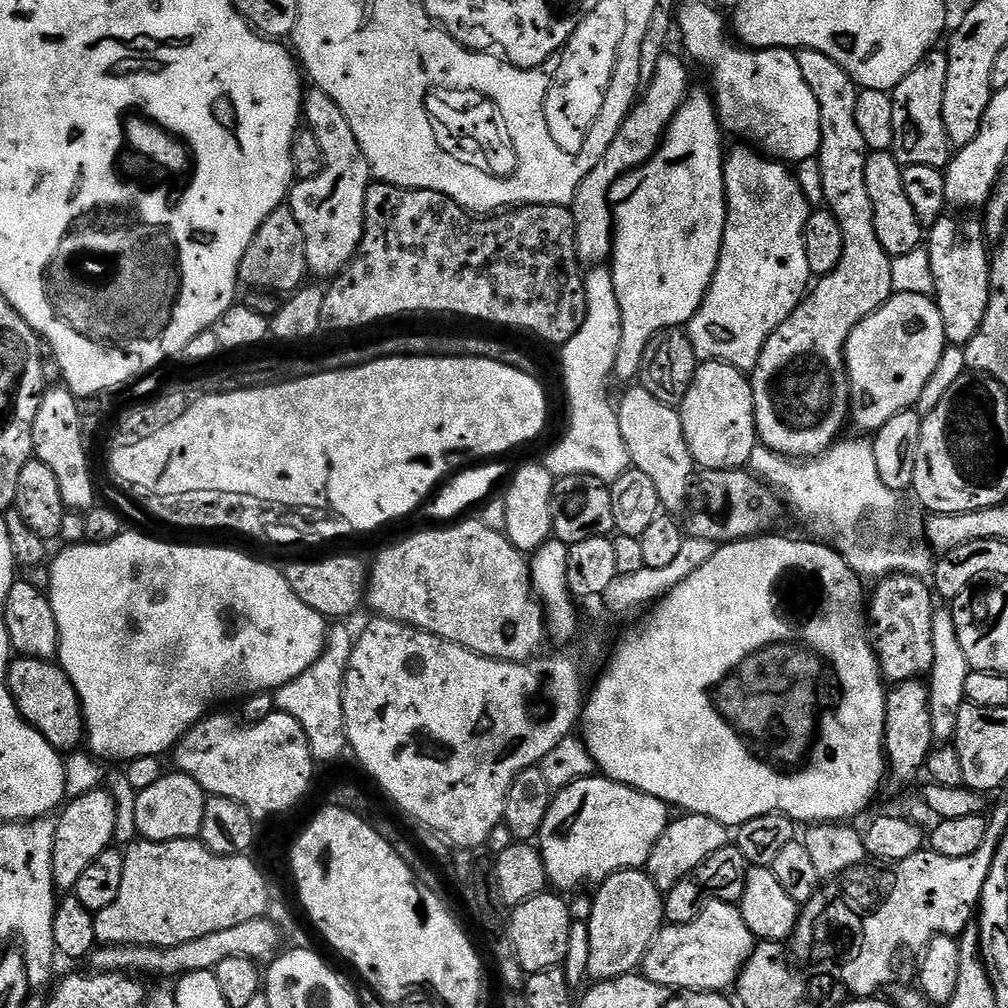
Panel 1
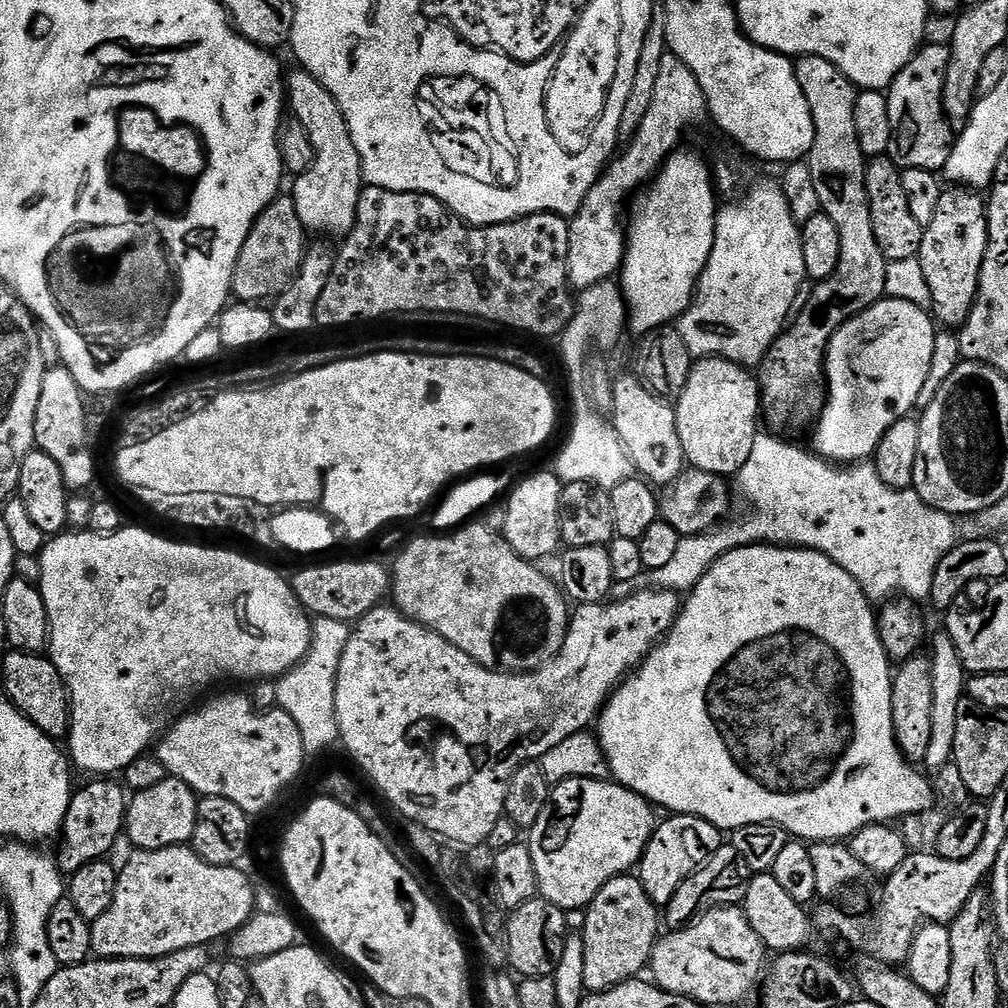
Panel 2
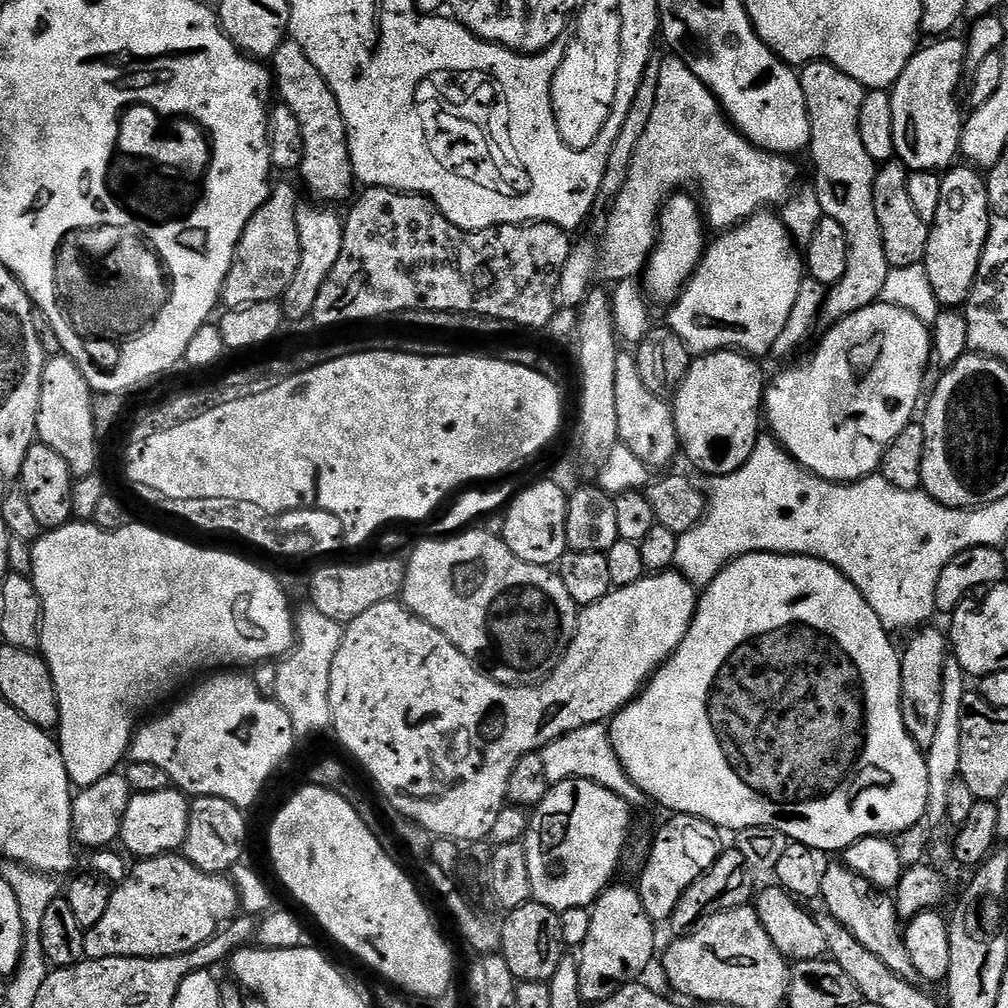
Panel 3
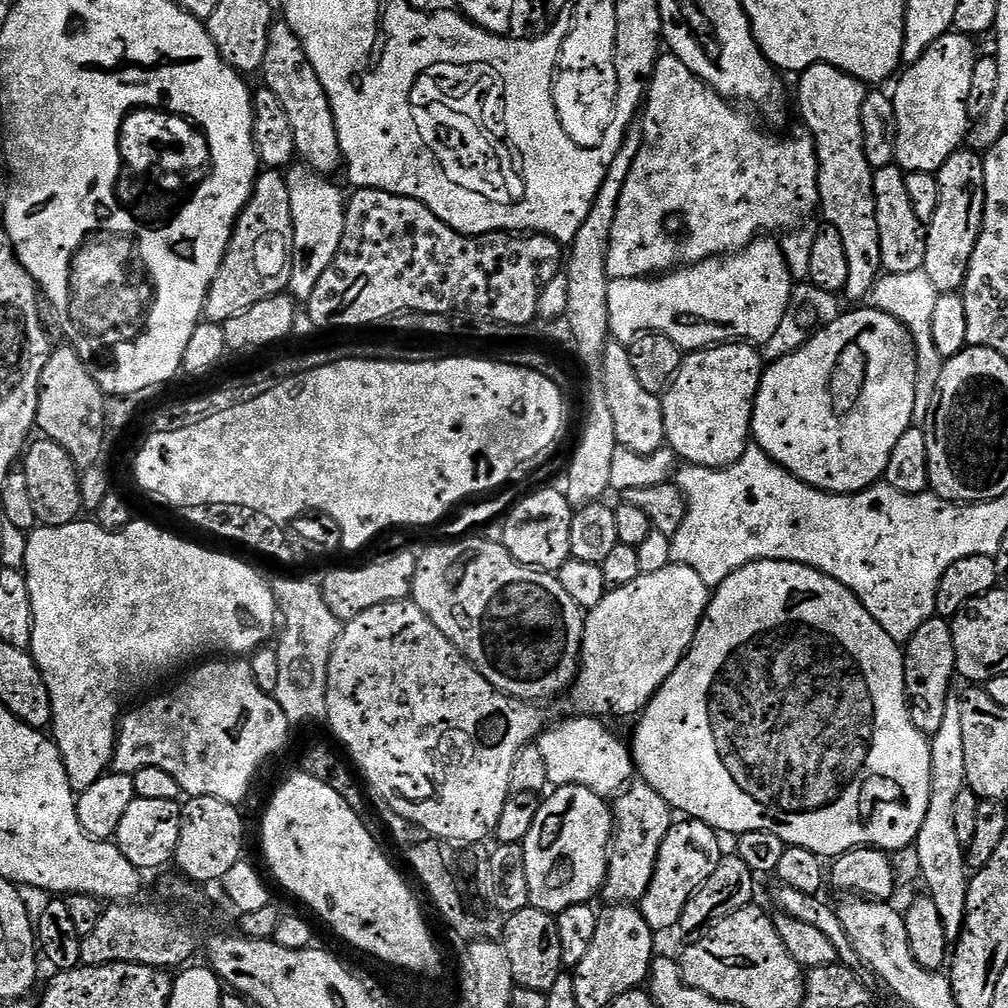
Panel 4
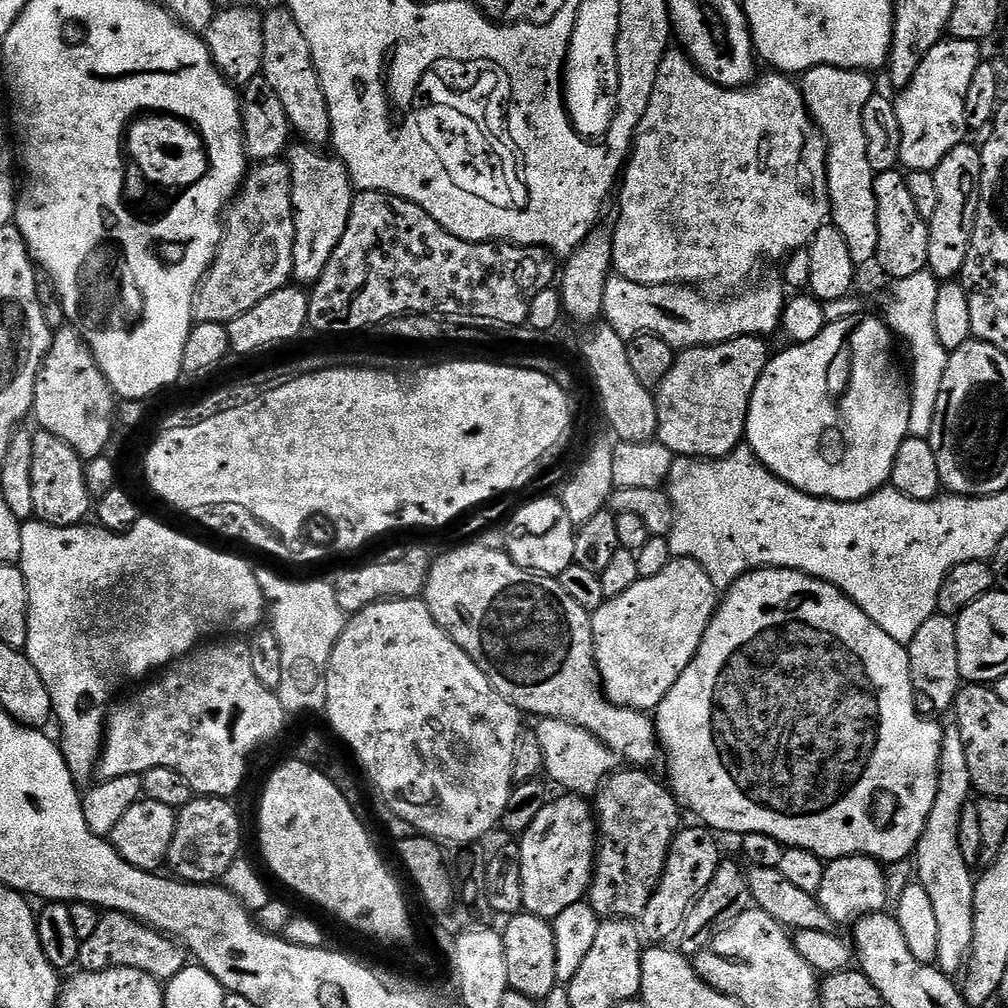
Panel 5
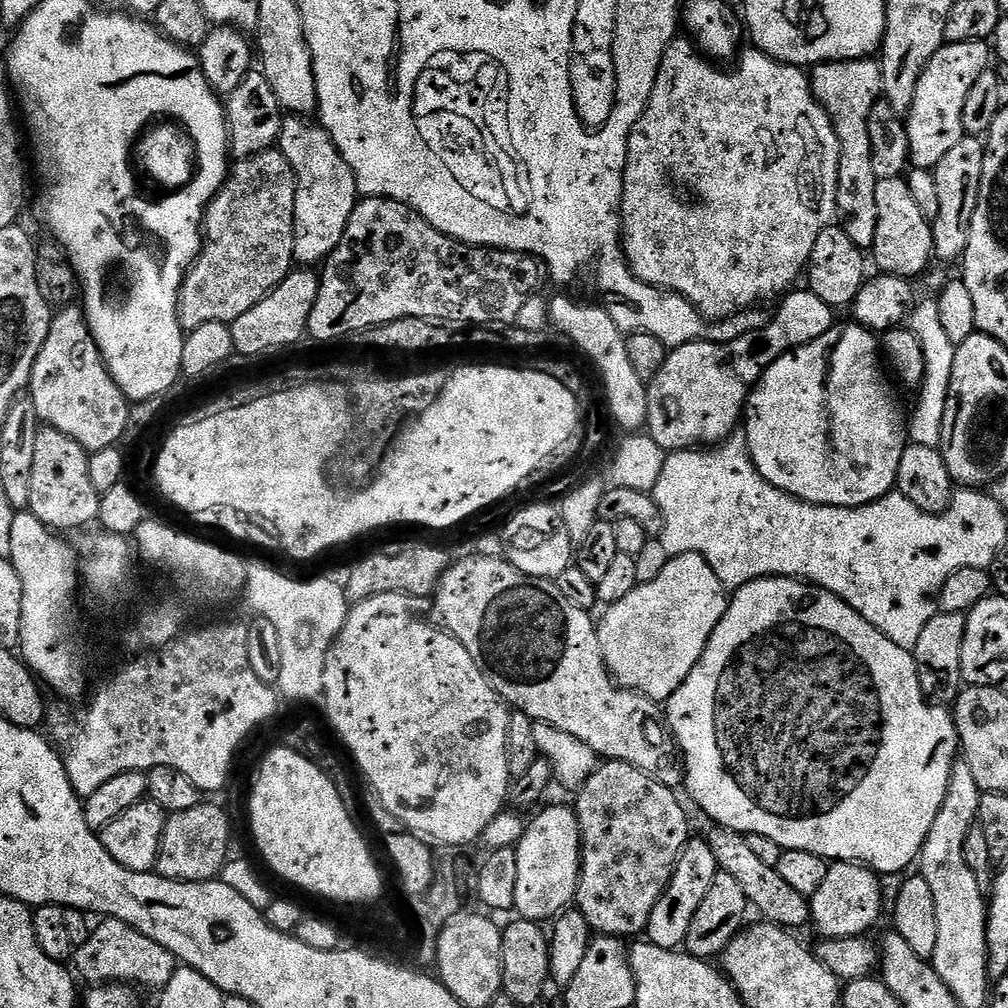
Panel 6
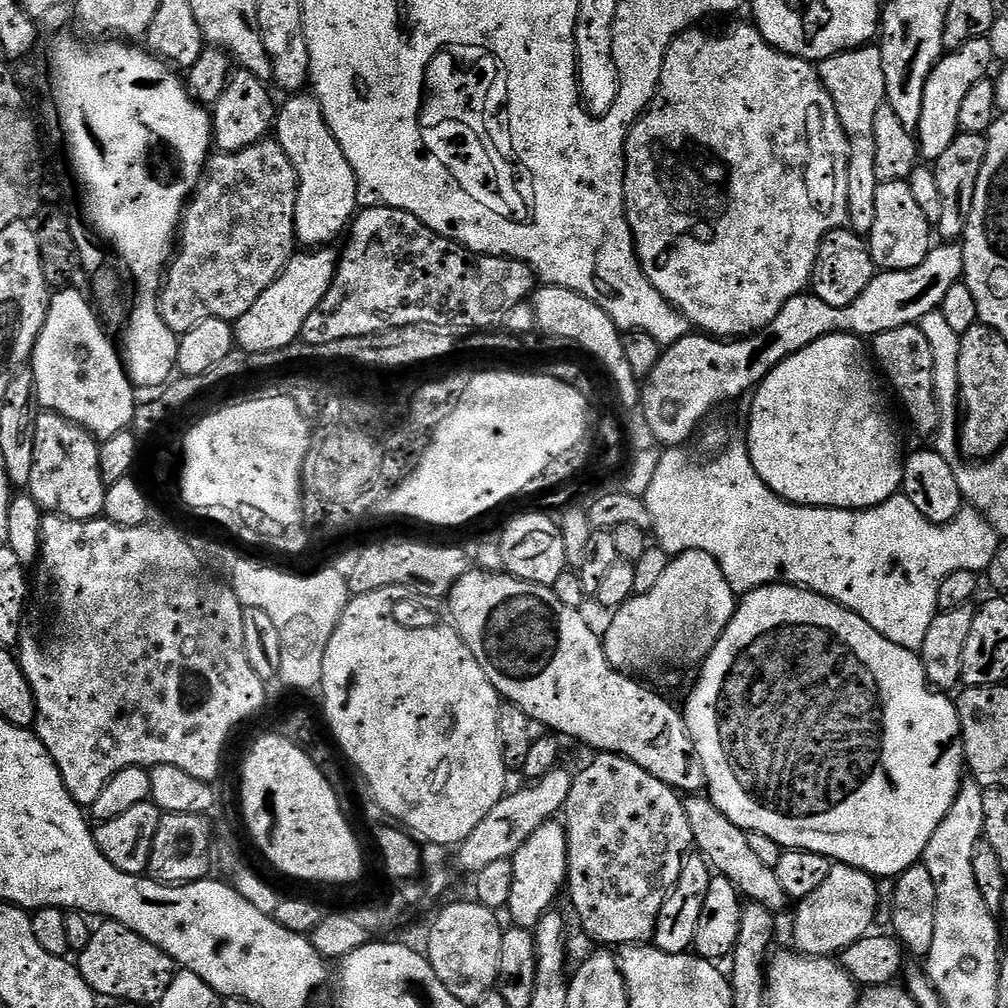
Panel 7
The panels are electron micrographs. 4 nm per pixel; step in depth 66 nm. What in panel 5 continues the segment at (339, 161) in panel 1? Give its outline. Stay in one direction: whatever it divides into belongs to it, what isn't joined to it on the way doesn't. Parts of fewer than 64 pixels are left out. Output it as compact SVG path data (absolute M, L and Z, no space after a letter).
M287 6L272 8L263 13L262 22L262 66L263 77L278 94L282 107L286 109L293 133L303 143L324 146L332 139L330 110L326 106L326 94L310 54L310 42L302 35L302 26L294 22L294 14Z

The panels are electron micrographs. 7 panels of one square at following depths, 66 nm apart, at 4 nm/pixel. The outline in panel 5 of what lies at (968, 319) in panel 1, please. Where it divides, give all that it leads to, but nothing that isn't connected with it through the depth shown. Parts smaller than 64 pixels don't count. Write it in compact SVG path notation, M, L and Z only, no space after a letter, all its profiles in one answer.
M971 142L954 146L954 150L950 150L950 154L946 154L942 162L938 162L932 177L938 186L938 210L934 210L934 218L928 221L930 254L927 271L935 274L941 282L952 282L963 273L966 254L972 241L972 227L978 214L982 186L980 148Z

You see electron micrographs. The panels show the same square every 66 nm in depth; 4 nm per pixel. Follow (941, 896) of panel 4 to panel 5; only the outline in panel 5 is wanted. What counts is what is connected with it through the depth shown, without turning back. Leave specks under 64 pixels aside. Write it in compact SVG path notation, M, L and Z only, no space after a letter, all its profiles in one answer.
M954 726L944 728L944 741L938 758L938 794L934 806L930 806L930 818L916 843L915 879L930 894L934 915L938 921L938 958L936 967L950 977L965 967L969 952L972 951L972 890L974 872L958 850L958 822L962 810L973 791L970 770L966 766L966 754L962 746L962 734Z

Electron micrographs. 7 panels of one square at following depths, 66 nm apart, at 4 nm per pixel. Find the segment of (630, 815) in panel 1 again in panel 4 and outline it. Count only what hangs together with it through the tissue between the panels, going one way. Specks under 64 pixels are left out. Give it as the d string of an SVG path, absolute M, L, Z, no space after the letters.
M562 785L557 787L543 797L540 809L538 810L538 818L534 818L534 826L530 826L530 834L526 834L523 845L524 853L526 854L526 886L530 886L530 898L528 902L531 907L559 914L568 907L588 904L591 901L591 896L595 892L597 895L604 887L604 879L606 878L606 870L608 869L608 849L612 847L612 804L605 797L599 796L593 790L587 789L586 786Z

